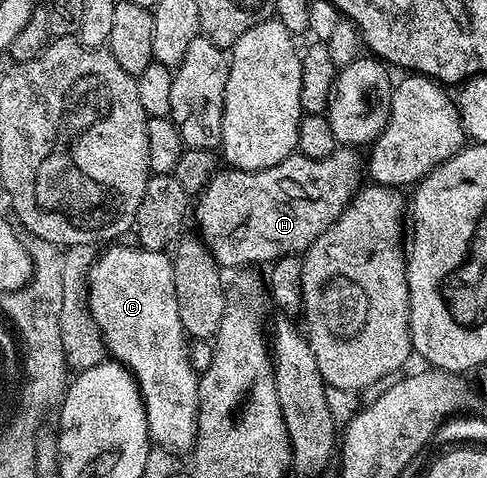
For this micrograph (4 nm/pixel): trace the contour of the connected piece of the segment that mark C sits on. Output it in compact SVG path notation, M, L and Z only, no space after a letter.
M112 244L107 248L101 249L95 257L95 262L89 265L87 270L89 311L92 313L96 329L99 330L101 337L104 339L107 353L111 355L115 361L121 362L121 364L127 366L128 371L136 378L136 387L140 389L140 395L144 401L149 439L151 439L157 447L164 447L164 449L169 451L191 451L196 445L196 417L198 416L198 388L200 387L200 380L198 371L192 367L192 361L188 359L190 342L182 328L182 316L178 316L178 292L174 292L174 268L172 267L172 258L163 250L146 250L139 244L133 244L133 246L120 245L124 244Z

